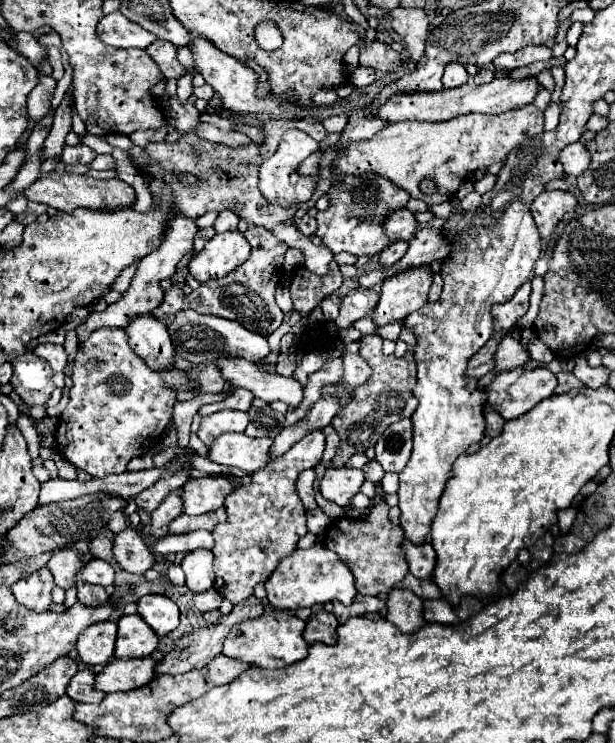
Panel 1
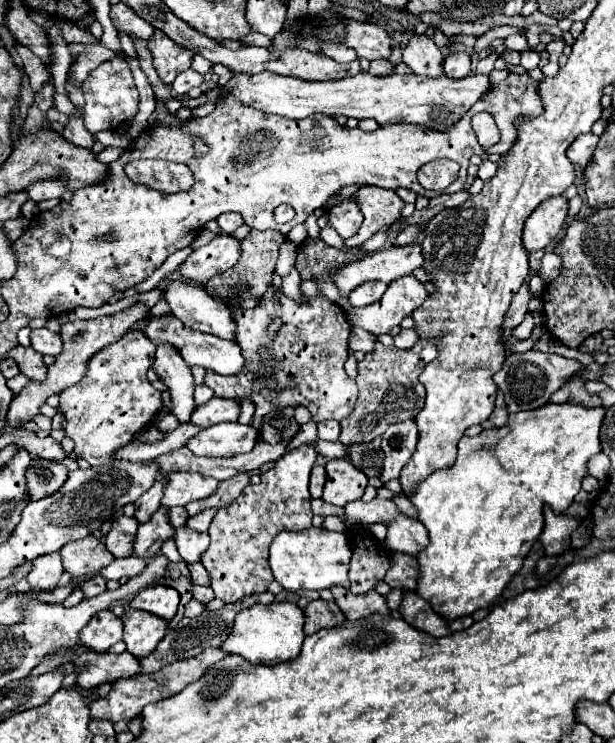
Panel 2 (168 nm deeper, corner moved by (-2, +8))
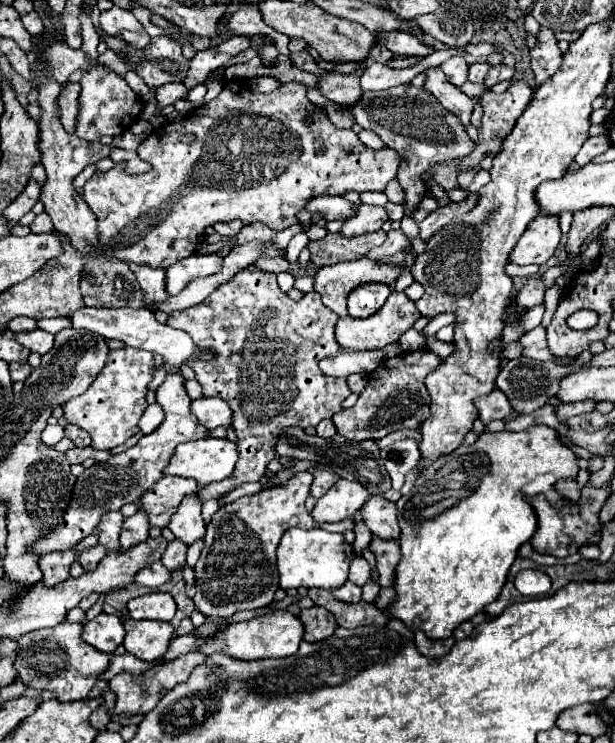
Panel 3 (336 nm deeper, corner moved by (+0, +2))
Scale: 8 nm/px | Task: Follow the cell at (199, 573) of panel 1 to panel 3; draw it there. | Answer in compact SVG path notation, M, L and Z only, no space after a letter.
M189 495L179 505L179 511L171 517L171 523L167 525L175 539L193 545L195 541L205 537L205 521L201 517L201 501L197 495Z

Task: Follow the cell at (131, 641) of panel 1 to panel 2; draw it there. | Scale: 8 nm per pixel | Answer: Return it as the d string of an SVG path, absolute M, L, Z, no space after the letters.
M129 607L121 619L125 625L123 641L127 643L127 651L135 657L147 657L167 633L167 621L153 613Z

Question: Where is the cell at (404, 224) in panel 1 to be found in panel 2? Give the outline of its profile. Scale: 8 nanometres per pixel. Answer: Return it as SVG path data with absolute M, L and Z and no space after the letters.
M361 187L355 195L343 197L343 195L331 195L329 197L329 209L343 203L343 201L355 201L364 215L364 221L355 237L345 241L345 245L361 245L365 243L373 233L383 229L385 225L395 227L395 223L401 219L401 207L405 205L393 191L377 189L377 187Z

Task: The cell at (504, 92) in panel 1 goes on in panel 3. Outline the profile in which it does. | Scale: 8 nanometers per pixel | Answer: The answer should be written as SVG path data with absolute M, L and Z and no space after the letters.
M399 85L385 91L365 91L359 99L359 103L345 107L345 113L355 117L355 123L359 123L363 129L375 131L387 147L393 147L397 151L403 151L407 161L399 167L399 183L405 189L407 201L405 211L407 215L401 221L403 233L409 237L413 251L423 253L425 241L419 239L419 227L413 219L407 219L411 211L417 209L417 203L423 199L423 181L419 181L419 175L437 161L447 159L461 159L473 149L473 141L467 133L463 133L463 123L455 119L441 103L435 99L433 93L429 93L423 87L411 87L411 85Z

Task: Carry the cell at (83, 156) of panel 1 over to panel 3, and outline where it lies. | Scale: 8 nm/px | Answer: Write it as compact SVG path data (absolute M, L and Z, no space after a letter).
M67 83L59 95L59 117L67 133L75 133L75 119L79 113L79 83Z

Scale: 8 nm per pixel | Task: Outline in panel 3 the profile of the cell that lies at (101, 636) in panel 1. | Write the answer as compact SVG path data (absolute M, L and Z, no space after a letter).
M99 613L95 619L85 623L81 637L85 643L93 645L95 649L103 653L113 653L123 643L125 629L117 615Z

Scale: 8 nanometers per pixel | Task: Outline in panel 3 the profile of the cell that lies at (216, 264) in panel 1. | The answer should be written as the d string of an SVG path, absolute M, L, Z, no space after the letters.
M219 253L209 255L191 255L187 259L177 261L175 265L167 267L167 293L177 295L181 293L193 279L207 277L219 273L223 267L223 257Z

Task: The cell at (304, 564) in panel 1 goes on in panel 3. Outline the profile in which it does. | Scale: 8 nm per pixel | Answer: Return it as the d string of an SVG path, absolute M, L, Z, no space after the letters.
M287 529L277 545L277 569L281 589L321 587L333 591L347 581L351 561L351 545L345 543L341 533L327 533L323 529Z

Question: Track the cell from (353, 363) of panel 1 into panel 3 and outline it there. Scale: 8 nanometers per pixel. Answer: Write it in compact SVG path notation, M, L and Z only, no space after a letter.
M351 374L347 378L347 383L352 393L360 394L365 388L367 378L361 374Z

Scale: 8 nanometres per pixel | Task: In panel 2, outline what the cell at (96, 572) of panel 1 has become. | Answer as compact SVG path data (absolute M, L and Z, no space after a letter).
M127 557L127 559L113 559L109 567L101 569L99 573L105 577L105 579L121 579L121 577L135 577L139 573L143 573L147 567L147 561L145 559L137 559L137 557Z

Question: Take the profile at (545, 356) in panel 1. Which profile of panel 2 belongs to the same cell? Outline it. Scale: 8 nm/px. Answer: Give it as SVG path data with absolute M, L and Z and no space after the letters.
M523 283L519 293L513 297L511 307L509 307L507 315L505 315L505 325L503 325L503 337L505 339L511 337L511 329L517 327L523 321L523 317L529 313L529 301L531 299L533 299L533 295L529 293L529 285Z

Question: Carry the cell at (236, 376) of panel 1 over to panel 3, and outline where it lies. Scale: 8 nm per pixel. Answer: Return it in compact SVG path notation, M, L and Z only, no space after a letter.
M83 307L83 309L75 311L69 317L71 317L75 329L87 329L87 331L103 335L105 339L119 339L119 341L127 343L129 347L137 347L137 349L145 349L145 351L151 351L155 355L161 355L165 365L169 365L169 367L185 365L191 359L191 355L195 355L195 353L199 353L197 359L203 361L203 363L213 363L215 361L215 353L211 349L195 347L195 343L191 341L191 337L187 333L183 333L179 329L173 329L169 325L161 325L153 317L153 311L145 309L145 307L141 307L141 309L131 309L131 307L125 307L125 309Z

